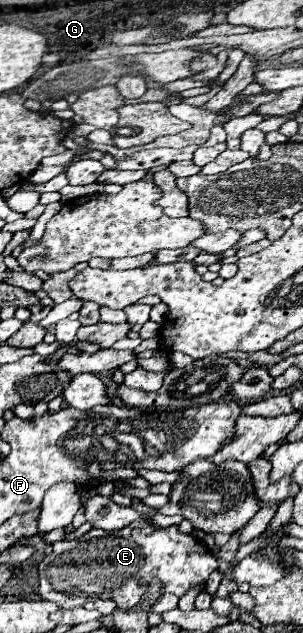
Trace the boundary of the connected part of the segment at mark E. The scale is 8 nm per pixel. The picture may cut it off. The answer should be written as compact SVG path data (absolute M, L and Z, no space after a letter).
M138 518L130 526L126 526L122 530L116 530L116 532L92 528L90 532L86 532L80 538L54 542L52 550L56 550L56 552L44 556L44 560L40 562L40 588L38 588L38 594L40 594L42 600L58 602L60 608L84 606L90 598L92 600L110 598L118 604L118 608L126 610L126 608L132 608L138 602L142 602L142 598L146 596L146 592L150 588L152 578L160 580L162 592L172 592L180 598L188 590L192 590L196 586L204 586L208 582L210 574L218 568L218 562L216 562L214 554L208 550L206 544L202 544L202 552L200 552L200 544L192 534L182 534L178 530L178 526L154 528L150 518Z

